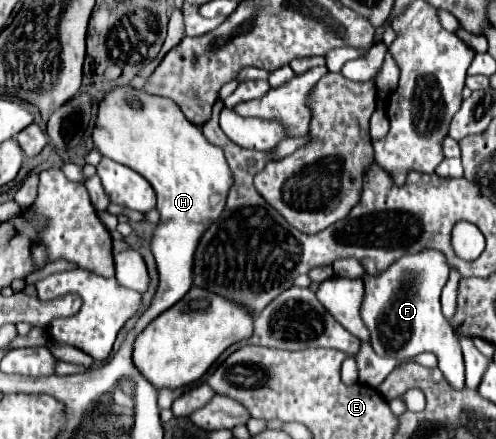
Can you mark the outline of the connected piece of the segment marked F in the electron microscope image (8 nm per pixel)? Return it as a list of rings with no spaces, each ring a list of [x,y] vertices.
[[[433,248],[407,254],[377,276],[363,274],[365,296],[361,302],[361,320],[371,332],[371,346],[377,356],[405,360],[421,352],[433,352],[438,358],[439,370],[445,372],[445,380],[449,380],[453,388],[463,388],[465,368],[461,346],[439,304],[447,276],[449,264],[445,262],[445,256]]]

